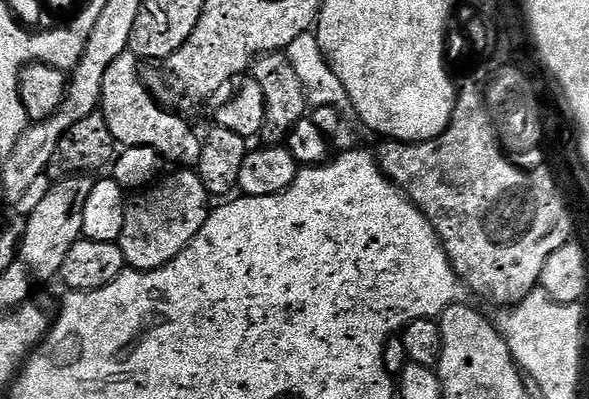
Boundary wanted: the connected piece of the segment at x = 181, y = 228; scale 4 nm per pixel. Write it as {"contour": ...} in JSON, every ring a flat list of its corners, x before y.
{"contour":[[173,169,164,179,158,178,152,185,136,192,125,204,125,220,123,233,119,240,123,249,126,264,134,271,154,271,167,265,179,253,183,253,185,246,203,229,211,210,211,196,203,181,193,169]]}

